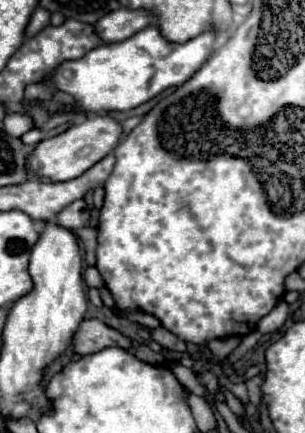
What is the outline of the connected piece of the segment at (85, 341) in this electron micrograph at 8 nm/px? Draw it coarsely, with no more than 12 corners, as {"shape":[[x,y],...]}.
{"shape":[[84,320],[74,336],[82,356],[132,342],[100,320]]}

